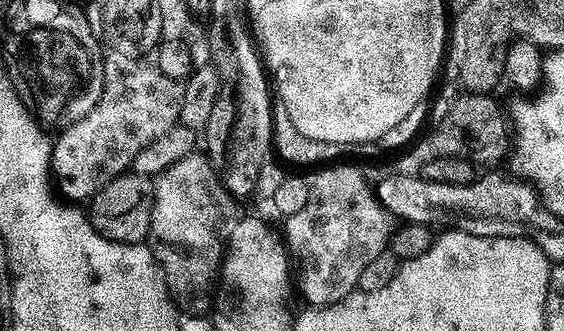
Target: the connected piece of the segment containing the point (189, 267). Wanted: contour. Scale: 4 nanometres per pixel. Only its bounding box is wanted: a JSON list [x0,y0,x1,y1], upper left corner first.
[148,152,231,315]

